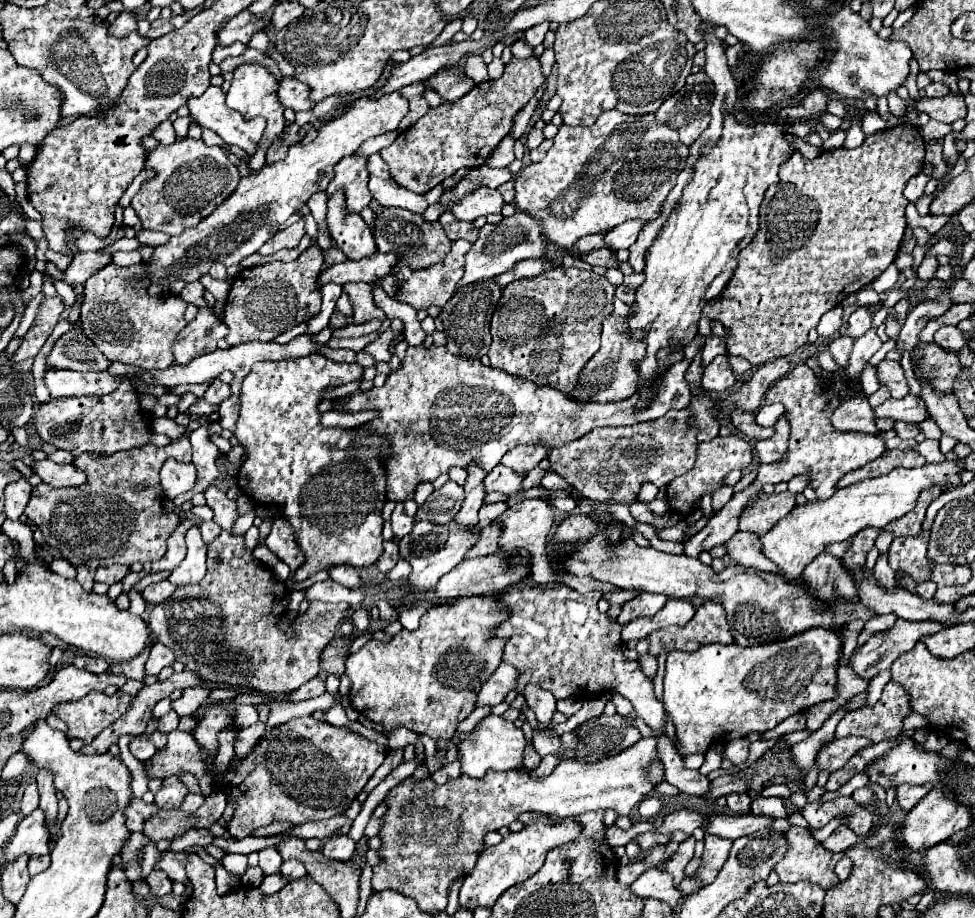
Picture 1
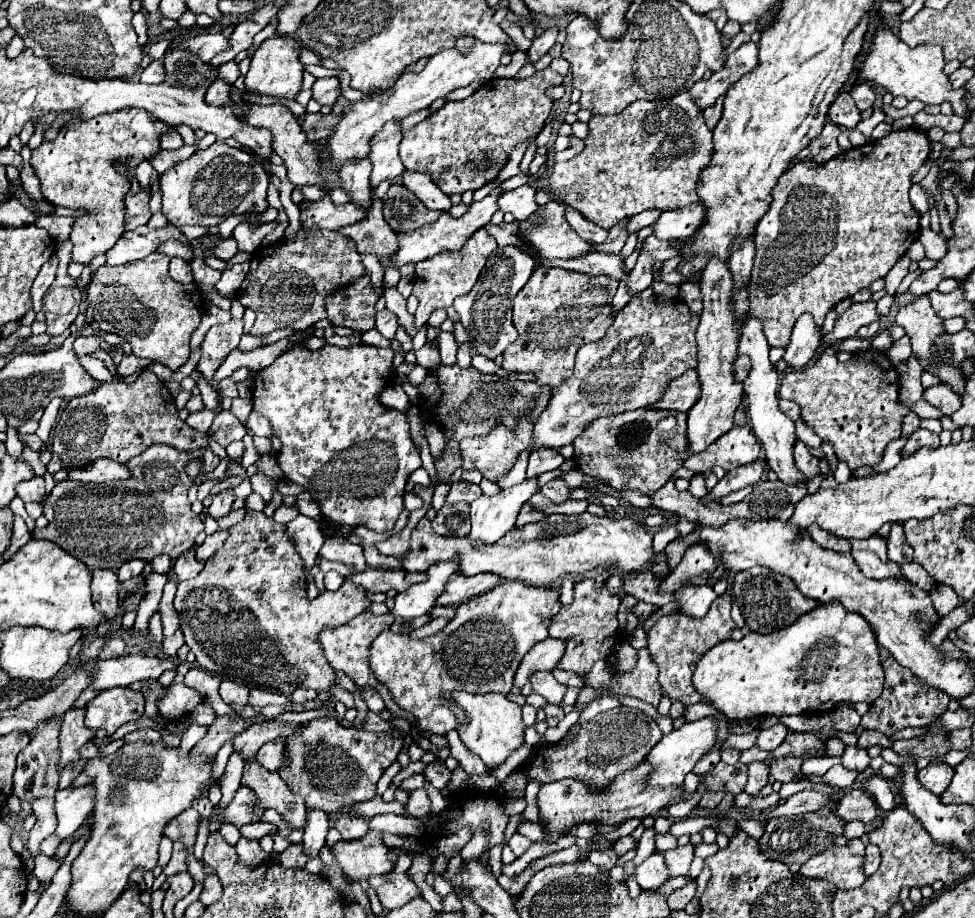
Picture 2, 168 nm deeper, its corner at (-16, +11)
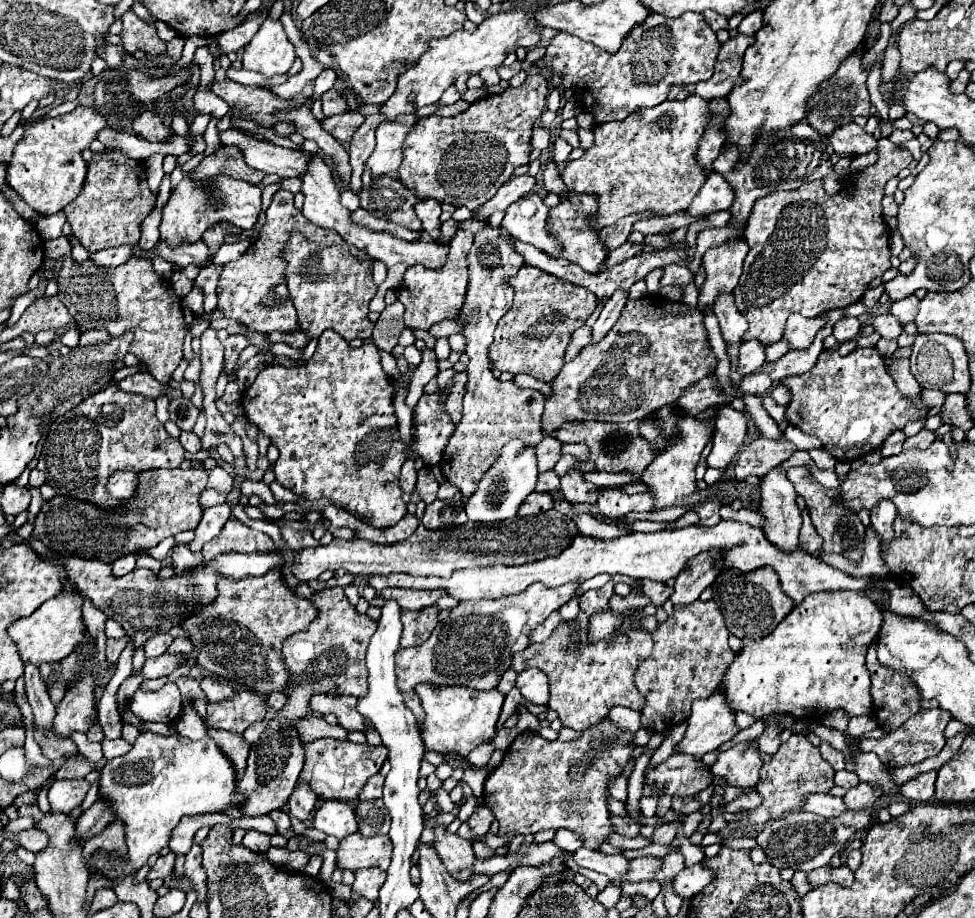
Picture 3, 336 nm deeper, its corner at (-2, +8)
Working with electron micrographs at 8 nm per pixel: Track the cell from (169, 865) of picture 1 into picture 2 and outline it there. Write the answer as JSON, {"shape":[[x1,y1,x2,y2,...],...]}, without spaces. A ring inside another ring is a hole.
{"shape":[[174,842,174,852,172,852,170,862,164,866,164,874,166,874,166,876,174,876,174,874,184,872,184,870,186,870,186,854,184,854,184,844]]}

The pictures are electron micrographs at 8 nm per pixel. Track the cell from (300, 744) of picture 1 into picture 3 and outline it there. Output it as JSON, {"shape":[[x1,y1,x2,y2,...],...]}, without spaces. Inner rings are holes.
{"shape":[[316,739,302,745,306,749,304,769,298,777,298,783,310,783,310,789,318,795,320,801,336,799,354,803,364,789,366,781,376,775,386,761,386,747,382,745,360,745,352,741,338,741,338,739]]}

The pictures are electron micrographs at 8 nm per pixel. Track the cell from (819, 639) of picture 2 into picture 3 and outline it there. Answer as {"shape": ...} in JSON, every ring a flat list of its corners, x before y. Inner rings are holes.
{"shape":[[862,593,808,595,766,639,742,639,744,647,726,669,718,691,734,713,744,711,756,719,774,711,798,719,818,719,834,709,870,715,870,673,864,659,880,625,878,605]]}

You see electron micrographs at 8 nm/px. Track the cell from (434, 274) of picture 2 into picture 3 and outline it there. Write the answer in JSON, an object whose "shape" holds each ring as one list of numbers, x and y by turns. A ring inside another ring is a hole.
{"shape":[[458,231,450,241,450,253,446,257,446,267,440,267,438,271,428,271,422,265,408,267,404,281,398,289,398,299,406,307,404,321,410,329,430,329,436,321,452,319,460,311,464,303,464,295,466,295,466,285,468,285,466,255,472,243,474,243,474,235,470,231]]}

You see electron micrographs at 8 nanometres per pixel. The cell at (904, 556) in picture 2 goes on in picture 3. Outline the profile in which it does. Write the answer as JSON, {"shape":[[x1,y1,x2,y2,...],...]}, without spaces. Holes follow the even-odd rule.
{"shape":[[882,501,874,511,872,511,872,529,876,531,880,539,880,549,884,551,886,543,894,537,892,523,896,519,896,507,890,501]]}

